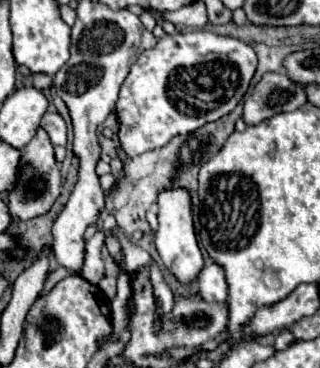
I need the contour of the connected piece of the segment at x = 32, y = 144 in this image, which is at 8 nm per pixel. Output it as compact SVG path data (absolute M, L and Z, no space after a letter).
M44 128L36 130L36 136L28 142L28 146L22 152L22 160L20 160L20 178L18 178L18 186L14 190L10 190L8 194L8 208L14 220L28 220L28 218L36 218L40 214L46 214L54 200L60 194L60 170L56 168L56 160L54 160L54 148L50 142L50 136Z

